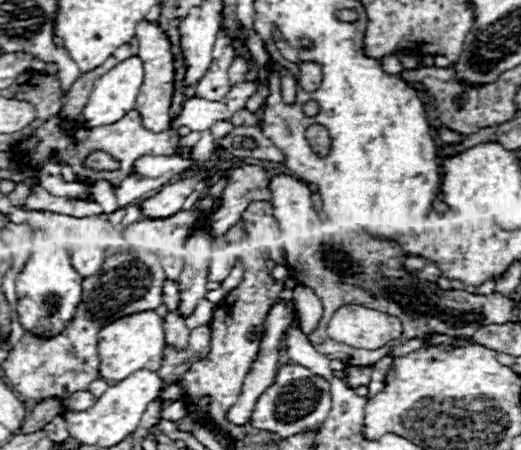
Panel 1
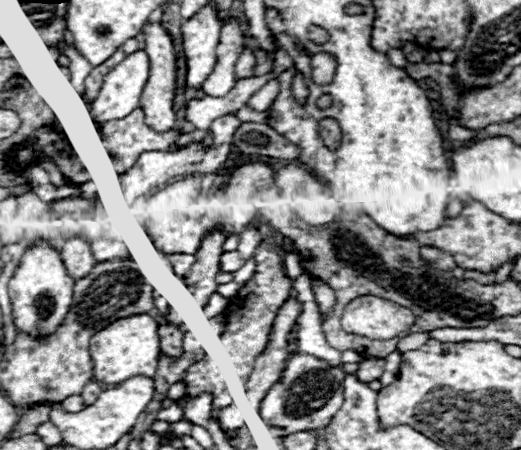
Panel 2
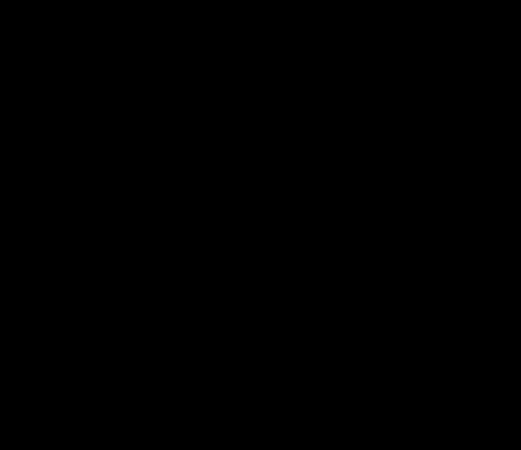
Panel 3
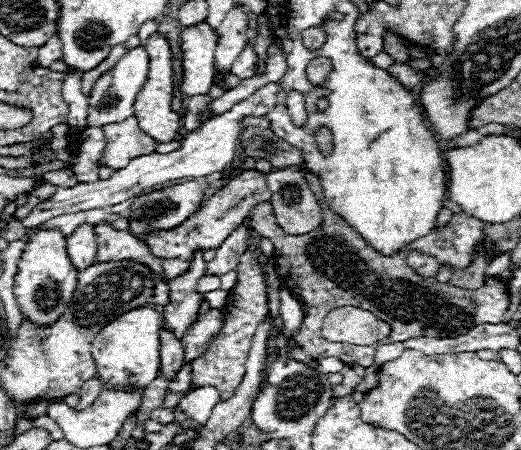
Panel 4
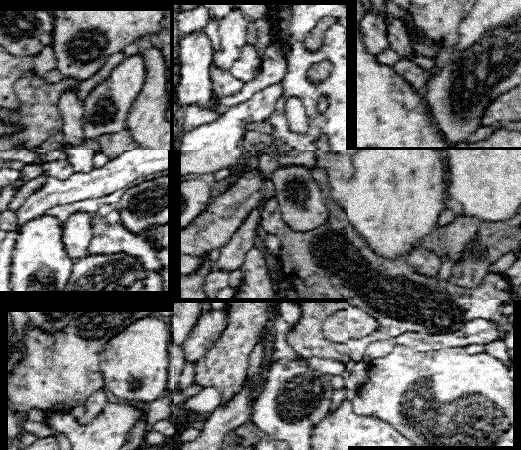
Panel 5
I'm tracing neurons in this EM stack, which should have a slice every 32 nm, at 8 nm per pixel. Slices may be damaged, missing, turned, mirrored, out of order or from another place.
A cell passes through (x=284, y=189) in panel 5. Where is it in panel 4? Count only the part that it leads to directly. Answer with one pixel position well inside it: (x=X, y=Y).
(x=296, y=210)

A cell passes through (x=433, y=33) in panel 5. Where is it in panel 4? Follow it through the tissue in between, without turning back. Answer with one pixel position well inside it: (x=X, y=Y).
(x=426, y=12)

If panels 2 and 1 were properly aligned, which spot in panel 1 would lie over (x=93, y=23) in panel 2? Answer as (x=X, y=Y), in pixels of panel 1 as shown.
(x=82, y=29)

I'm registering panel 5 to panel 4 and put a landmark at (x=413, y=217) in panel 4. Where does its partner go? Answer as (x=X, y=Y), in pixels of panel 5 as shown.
(x=413, y=216)

